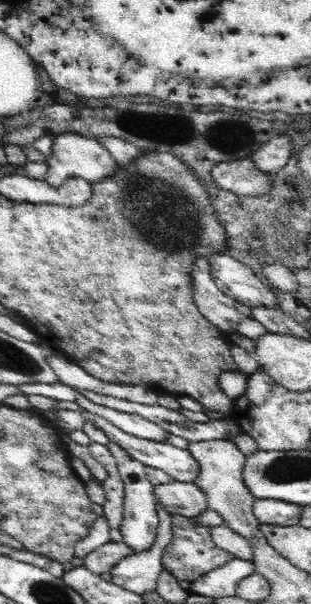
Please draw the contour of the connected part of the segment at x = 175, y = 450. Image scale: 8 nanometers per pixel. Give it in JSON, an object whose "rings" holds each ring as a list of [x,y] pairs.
{"rings":[[[85,410],[81,412],[81,416],[85,421],[91,421],[95,423],[95,426],[102,428],[110,442],[121,446],[135,460],[142,462],[145,466],[163,470],[171,476],[172,480],[194,483],[199,476],[199,463],[187,449],[175,447],[171,443],[153,442],[131,436],[105,418],[86,413]]]}

